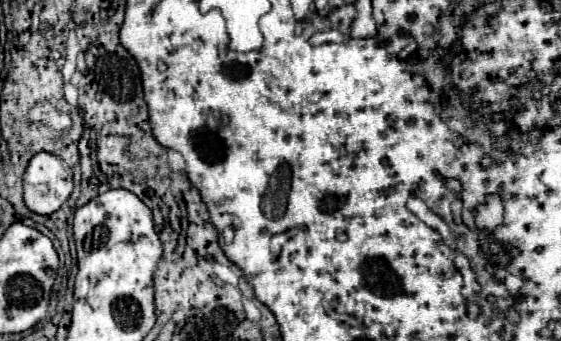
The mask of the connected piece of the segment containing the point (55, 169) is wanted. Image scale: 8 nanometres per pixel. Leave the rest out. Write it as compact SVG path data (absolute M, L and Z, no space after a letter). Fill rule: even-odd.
M38 152L24 172L24 202L36 214L56 212L72 188L72 176L56 154Z

